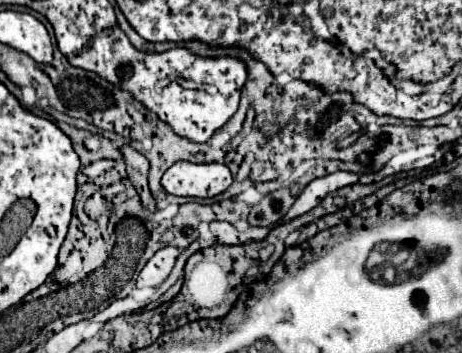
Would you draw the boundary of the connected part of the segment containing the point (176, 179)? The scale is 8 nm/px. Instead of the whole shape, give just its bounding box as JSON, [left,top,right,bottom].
[161,162,231,198]

